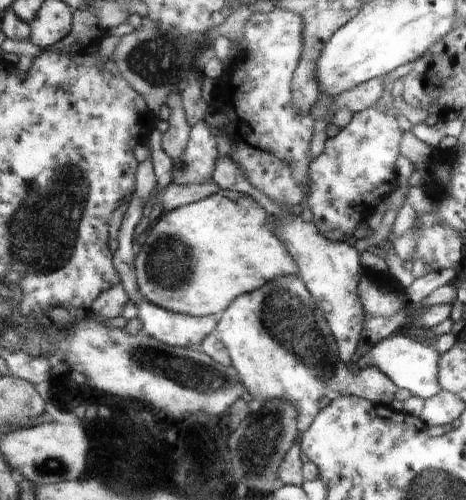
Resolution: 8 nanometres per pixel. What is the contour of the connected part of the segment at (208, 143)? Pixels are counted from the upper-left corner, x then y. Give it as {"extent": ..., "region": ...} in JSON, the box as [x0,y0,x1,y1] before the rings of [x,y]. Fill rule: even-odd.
{"extent":[172,121,218,185],"region":[[[199,121],[189,128],[189,138],[180,161],[172,161],[172,184],[198,185],[208,181],[218,157],[216,136],[210,131],[210,124]]]}

